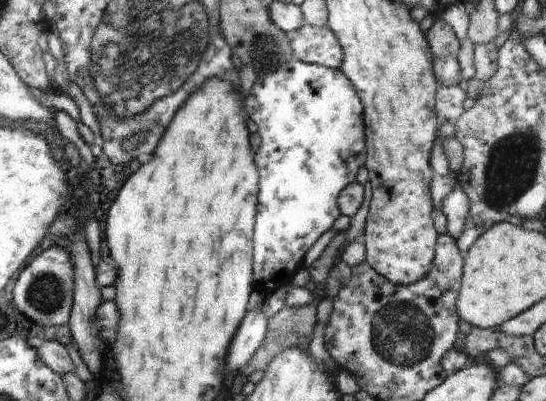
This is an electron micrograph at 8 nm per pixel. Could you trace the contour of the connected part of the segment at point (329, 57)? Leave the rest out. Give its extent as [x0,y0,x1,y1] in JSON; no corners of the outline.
[288,21,345,69]

